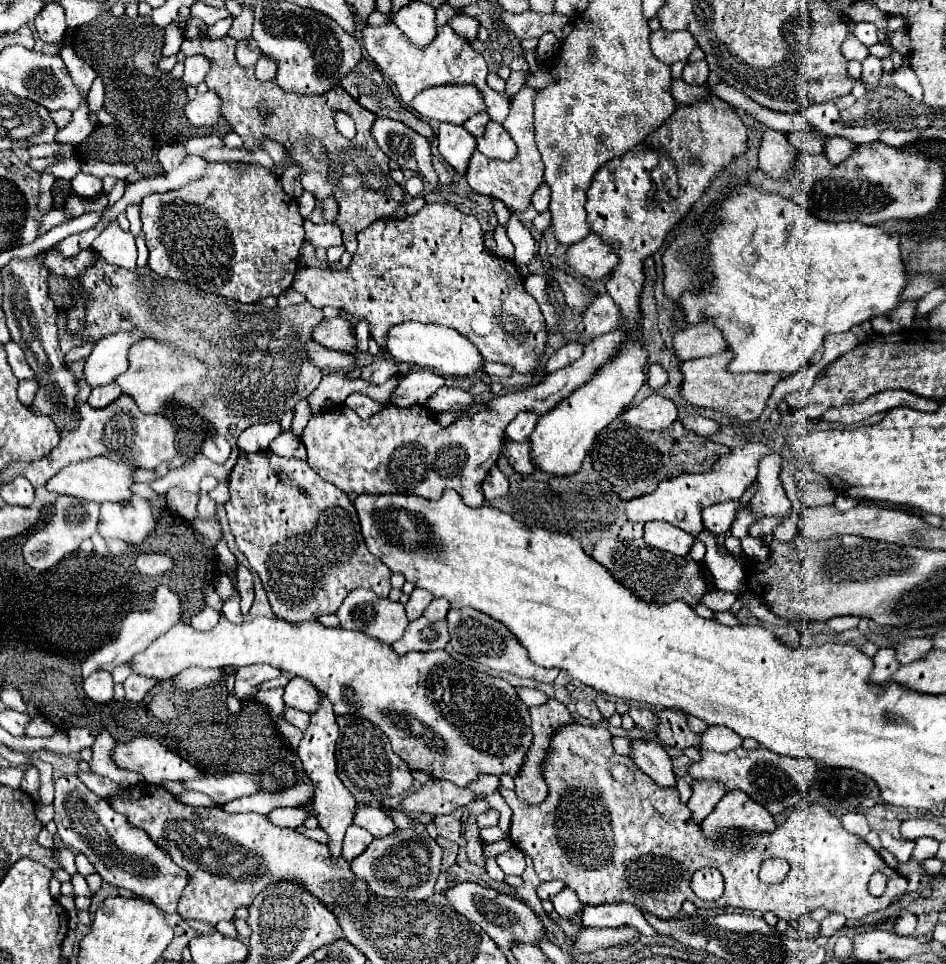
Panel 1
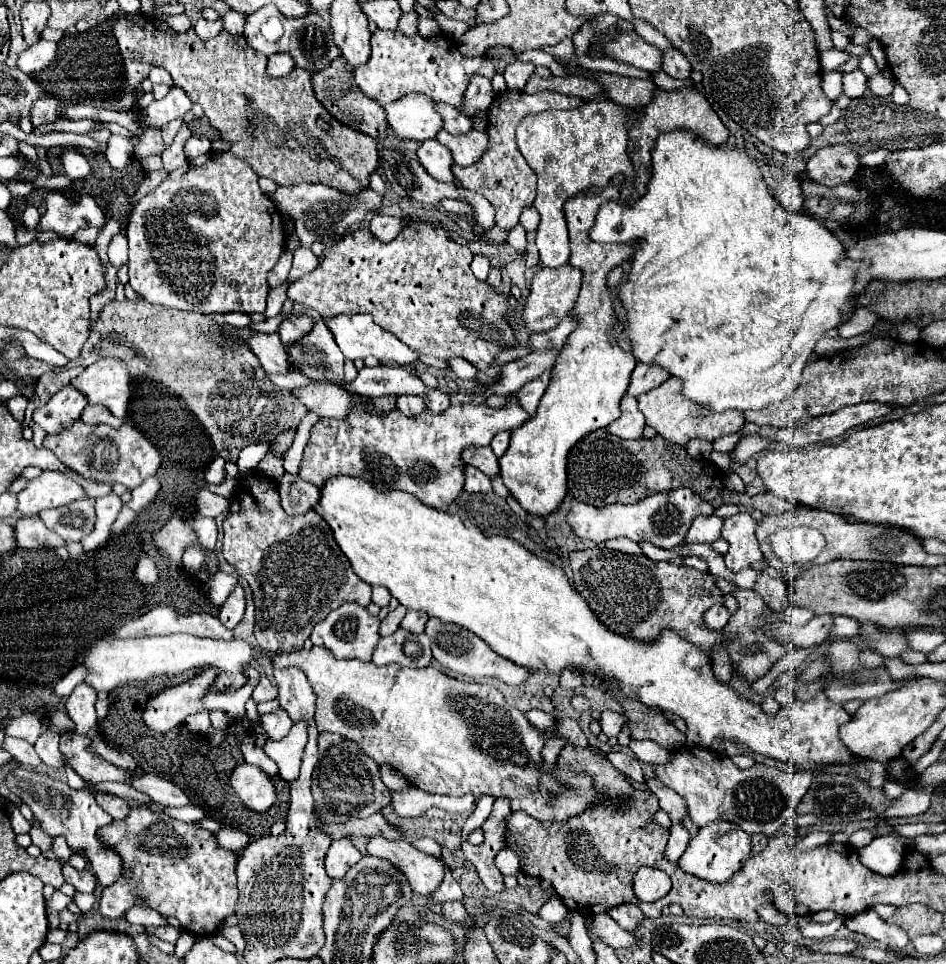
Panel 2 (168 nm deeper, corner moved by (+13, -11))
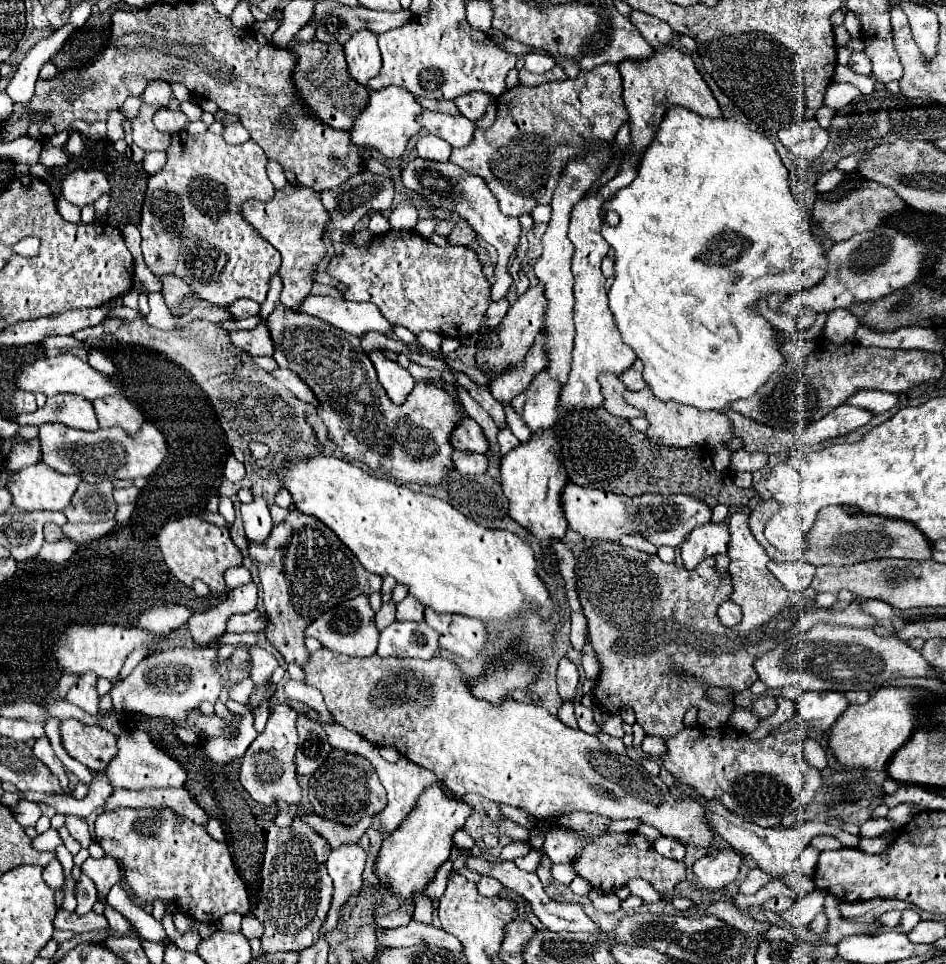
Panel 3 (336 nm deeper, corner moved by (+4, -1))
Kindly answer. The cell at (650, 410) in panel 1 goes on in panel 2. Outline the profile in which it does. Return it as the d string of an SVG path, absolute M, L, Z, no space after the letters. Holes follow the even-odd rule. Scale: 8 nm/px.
M625 395L619 407L621 407L619 419L611 421L607 429L621 439L639 439L643 435L645 419L643 419L643 413L639 413L637 409L637 399L631 395Z

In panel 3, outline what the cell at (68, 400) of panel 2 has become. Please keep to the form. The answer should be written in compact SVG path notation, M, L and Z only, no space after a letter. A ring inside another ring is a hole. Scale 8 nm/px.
M54 395L48 397L46 405L34 413L18 415L20 425L40 425L40 423L64 423L72 429L96 431L98 421L88 399L76 399L76 395Z

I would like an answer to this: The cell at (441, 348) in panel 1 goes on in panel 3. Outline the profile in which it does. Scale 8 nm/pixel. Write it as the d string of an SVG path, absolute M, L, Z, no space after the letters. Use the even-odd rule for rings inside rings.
M310 295L302 303L300 311L326 321L326 323L342 329L348 335L356 335L358 339L362 339L370 331L376 331L376 333L382 333L388 337L394 335L388 319L384 319L380 309L368 301L354 303L354 301L344 301L340 297Z

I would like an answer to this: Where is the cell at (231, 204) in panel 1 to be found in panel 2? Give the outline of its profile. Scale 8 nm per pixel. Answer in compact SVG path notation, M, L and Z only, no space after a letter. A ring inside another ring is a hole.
M205 153L195 159L187 159L183 167L171 171L165 181L149 195L145 195L137 207L129 215L127 223L127 239L129 239L129 285L137 295L141 295L145 301L153 305L163 305L171 309L183 309L183 311L195 311L195 313L229 313L229 311L241 311L241 313L263 313L265 311L265 299L267 299L267 273L277 265L283 249L285 249L285 235L281 231L281 215L275 207L275 203L259 189L259 175L251 169L249 163L241 161L233 153Z

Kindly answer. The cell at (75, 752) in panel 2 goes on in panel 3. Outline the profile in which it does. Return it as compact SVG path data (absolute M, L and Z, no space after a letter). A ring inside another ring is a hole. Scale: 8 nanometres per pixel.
M78 719L60 723L62 745L70 757L84 763L90 771L104 771L110 759L116 757L116 735Z

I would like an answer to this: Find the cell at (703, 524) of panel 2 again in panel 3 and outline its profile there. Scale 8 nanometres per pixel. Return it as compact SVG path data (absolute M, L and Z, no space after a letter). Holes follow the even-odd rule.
M704 523L700 527L694 527L690 535L680 545L680 553L684 559L686 569L694 569L704 557L714 557L718 553L726 553L730 541L728 523Z

